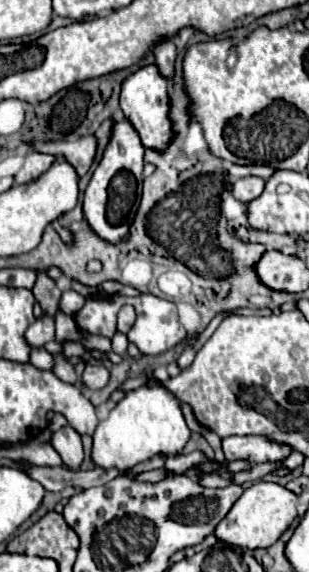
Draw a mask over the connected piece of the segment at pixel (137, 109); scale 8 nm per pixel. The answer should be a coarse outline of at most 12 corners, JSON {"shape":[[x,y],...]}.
{"shape":[[143,66],[123,82],[121,110],[141,144],[175,138],[167,80]]}

